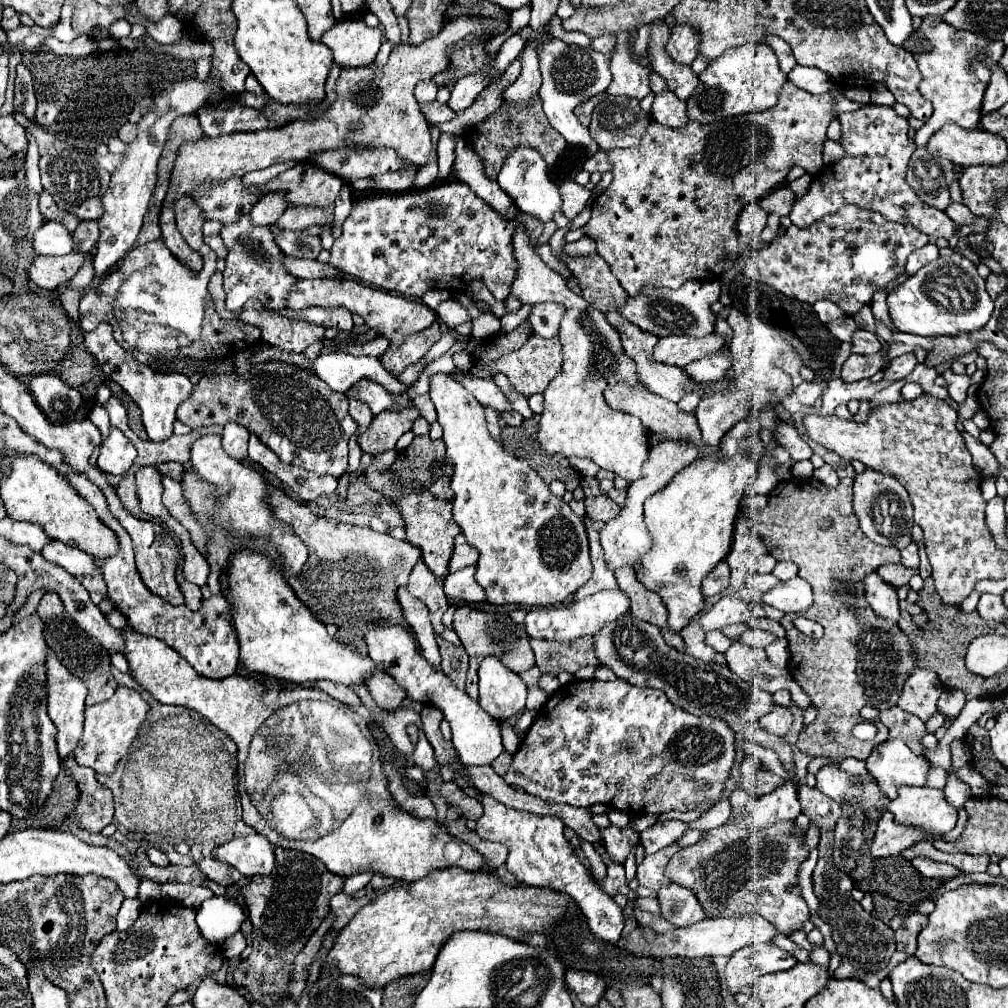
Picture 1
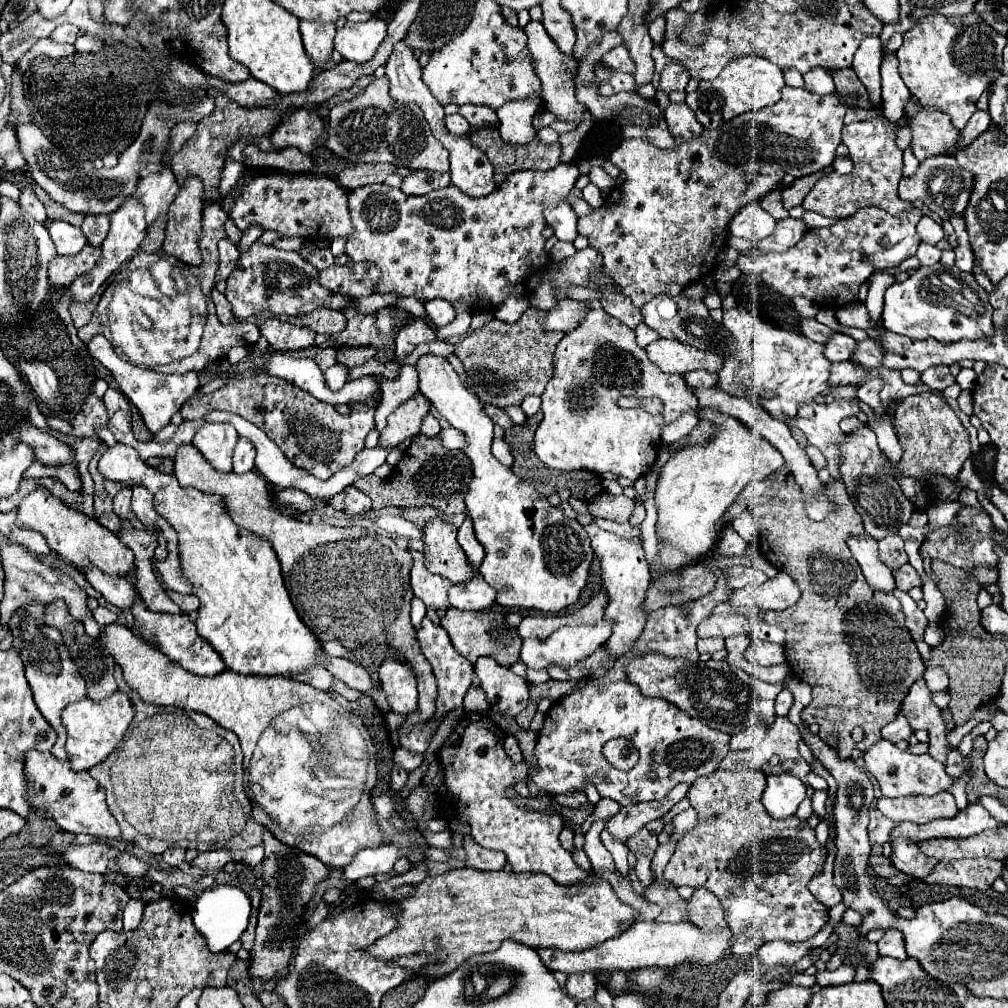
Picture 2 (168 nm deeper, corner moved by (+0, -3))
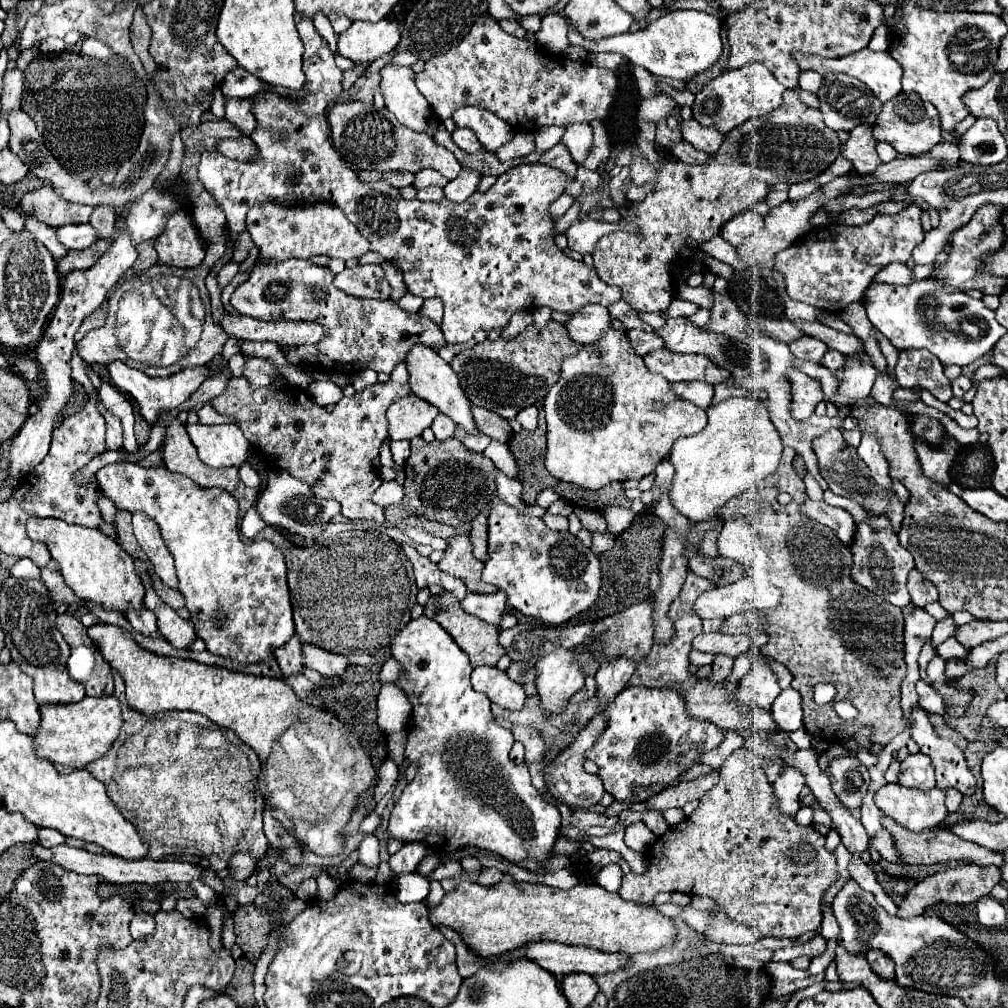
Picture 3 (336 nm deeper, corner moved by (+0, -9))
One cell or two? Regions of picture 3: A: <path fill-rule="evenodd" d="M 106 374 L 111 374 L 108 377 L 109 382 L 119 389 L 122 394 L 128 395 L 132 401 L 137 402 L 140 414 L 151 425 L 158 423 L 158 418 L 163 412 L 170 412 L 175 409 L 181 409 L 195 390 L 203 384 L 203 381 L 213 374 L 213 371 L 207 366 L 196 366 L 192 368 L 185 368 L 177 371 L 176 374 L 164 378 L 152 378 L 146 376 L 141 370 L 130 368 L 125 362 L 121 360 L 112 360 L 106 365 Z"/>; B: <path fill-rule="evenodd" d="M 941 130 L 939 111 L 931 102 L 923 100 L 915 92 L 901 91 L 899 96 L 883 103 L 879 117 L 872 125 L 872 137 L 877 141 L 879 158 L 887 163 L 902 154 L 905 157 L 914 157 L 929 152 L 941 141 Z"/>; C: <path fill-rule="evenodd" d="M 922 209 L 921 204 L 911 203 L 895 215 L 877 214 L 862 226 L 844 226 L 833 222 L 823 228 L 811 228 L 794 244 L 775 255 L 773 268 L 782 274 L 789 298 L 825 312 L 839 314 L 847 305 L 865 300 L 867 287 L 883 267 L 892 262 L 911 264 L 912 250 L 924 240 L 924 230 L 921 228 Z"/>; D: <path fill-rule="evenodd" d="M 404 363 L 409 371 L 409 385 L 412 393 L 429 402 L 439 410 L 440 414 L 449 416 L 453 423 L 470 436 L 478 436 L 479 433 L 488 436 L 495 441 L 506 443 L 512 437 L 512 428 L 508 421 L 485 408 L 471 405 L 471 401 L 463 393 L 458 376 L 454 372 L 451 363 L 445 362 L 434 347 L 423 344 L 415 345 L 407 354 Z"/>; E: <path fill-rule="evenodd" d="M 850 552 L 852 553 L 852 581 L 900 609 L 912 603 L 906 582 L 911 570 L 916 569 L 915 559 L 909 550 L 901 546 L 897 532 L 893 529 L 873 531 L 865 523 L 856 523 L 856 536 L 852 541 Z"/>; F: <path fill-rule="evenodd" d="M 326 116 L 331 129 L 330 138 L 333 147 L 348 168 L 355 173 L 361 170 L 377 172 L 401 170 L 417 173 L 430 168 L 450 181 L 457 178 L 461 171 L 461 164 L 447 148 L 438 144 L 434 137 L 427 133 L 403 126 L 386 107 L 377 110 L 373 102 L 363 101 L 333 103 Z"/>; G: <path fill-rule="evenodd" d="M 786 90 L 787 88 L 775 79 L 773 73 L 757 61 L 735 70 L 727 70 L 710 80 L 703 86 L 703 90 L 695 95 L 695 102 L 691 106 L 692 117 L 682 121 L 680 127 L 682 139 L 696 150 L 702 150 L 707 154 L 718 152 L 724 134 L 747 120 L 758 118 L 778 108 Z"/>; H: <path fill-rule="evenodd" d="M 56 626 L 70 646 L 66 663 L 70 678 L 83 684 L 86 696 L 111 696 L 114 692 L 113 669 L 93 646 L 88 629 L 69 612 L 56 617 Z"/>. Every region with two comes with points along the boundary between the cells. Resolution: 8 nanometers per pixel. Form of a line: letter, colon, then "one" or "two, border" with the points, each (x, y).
A: one
B: two, border (877, 141), (886, 141), (899, 154)
C: one
D: two, border (472, 405), (470, 408), (471, 416), (479, 432)
E: one
F: one
G: two, border (692, 117), (703, 126), (712, 125), (723, 134)
H: one

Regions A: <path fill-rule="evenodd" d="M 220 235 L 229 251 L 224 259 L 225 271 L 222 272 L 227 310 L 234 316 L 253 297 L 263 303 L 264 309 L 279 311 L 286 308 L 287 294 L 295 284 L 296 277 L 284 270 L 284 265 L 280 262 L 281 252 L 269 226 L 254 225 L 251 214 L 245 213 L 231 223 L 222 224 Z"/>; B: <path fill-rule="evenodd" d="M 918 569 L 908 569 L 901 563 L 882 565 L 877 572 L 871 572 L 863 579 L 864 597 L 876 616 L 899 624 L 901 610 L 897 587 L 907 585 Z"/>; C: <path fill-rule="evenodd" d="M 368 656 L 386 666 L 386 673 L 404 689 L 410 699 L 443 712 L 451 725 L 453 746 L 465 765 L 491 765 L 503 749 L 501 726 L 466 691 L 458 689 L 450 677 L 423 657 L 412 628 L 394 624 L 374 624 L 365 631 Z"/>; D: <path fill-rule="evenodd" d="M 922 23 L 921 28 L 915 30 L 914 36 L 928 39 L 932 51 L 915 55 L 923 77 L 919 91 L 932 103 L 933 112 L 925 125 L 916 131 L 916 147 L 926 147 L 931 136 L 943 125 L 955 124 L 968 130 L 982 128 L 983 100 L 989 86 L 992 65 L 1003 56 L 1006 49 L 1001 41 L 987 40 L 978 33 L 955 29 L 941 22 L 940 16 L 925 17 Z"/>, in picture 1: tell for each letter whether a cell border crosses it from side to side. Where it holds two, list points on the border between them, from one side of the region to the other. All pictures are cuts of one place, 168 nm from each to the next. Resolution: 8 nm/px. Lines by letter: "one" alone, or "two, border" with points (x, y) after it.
A: one
B: two, border (877, 572), (879, 576), (895, 588)
C: one
D: one

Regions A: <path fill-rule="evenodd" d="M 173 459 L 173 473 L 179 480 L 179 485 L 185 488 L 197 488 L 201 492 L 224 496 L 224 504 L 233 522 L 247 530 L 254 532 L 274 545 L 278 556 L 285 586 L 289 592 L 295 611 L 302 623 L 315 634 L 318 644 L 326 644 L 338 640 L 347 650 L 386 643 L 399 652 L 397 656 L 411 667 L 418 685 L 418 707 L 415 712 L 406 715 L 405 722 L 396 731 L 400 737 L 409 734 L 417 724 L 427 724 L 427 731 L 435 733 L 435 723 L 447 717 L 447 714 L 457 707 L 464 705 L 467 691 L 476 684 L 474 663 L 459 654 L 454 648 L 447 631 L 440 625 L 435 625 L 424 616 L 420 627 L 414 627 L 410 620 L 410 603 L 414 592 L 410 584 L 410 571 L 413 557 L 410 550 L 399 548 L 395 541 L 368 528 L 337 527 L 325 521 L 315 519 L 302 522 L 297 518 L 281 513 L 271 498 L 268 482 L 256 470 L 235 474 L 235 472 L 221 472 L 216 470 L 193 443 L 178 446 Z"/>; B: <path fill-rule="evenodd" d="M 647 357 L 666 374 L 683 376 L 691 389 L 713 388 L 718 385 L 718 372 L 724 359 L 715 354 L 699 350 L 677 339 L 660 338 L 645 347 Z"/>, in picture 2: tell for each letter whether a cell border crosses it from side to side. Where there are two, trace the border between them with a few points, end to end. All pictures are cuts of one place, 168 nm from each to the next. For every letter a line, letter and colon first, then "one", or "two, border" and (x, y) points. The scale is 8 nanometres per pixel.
A: two, border (416, 627), (414, 633), (419, 651), (430, 665), (435, 679), (435, 709), (426, 723)
B: two, border (717, 373), (706, 369), (695, 369), (688, 371), (683, 376)

